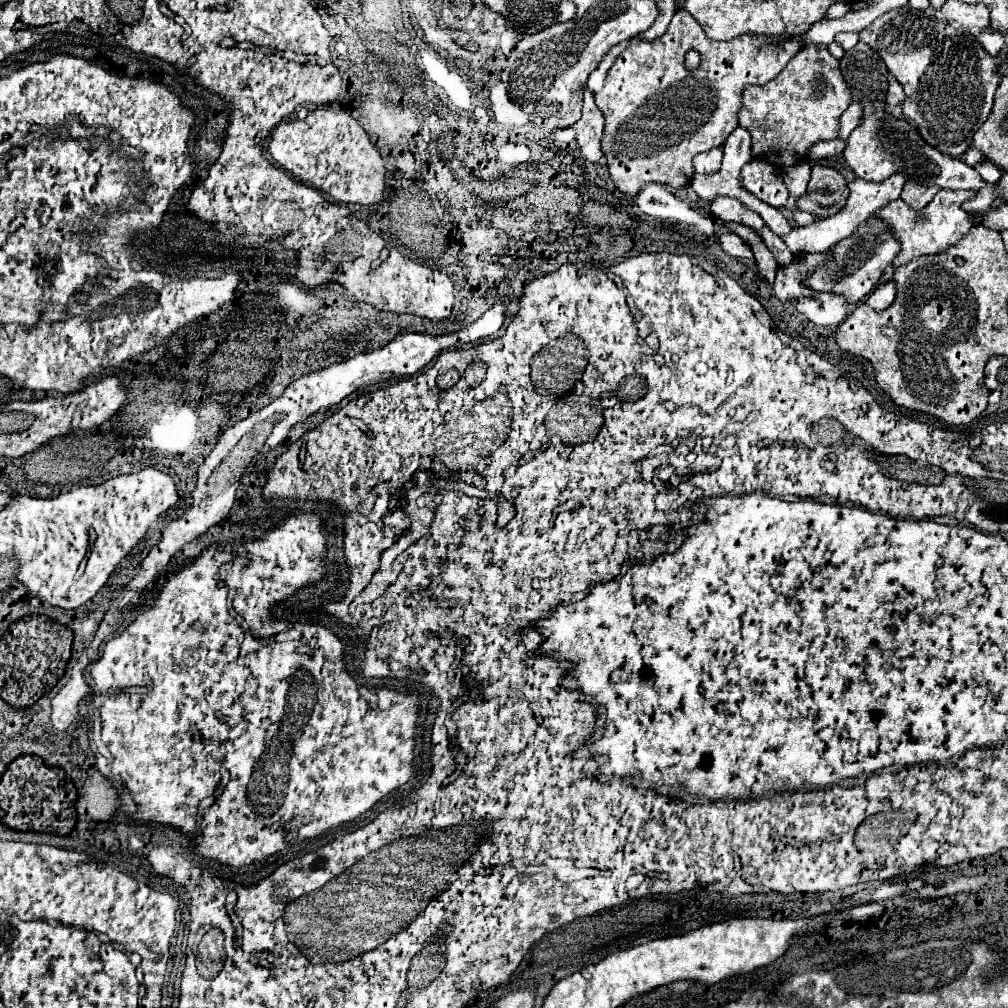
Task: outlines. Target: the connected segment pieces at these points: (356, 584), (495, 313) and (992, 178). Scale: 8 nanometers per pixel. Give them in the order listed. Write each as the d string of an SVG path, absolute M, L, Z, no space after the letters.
M396 508L394 512L392 510L388 516L384 519L385 526L381 528L378 524L358 524L358 528L352 528L354 522L348 522L346 526L346 536L344 536L344 558L346 558L346 564L348 564L348 570L350 570L349 588L345 595L344 600L347 603L352 603L353 600L361 595L366 586L370 584L374 574L380 570L380 556L386 548L390 548L394 542L410 528L409 516L408 516L408 528L404 528L404 520L399 520L401 509Z
M494 304L482 318L478 318L474 324L470 324L472 328L468 330L468 334L474 332L474 342L484 340L500 330L500 326L504 324L504 316L506 316L506 306Z
M986 160L984 164L978 164L974 170L976 170L976 172L980 174L980 178L982 178L984 182L988 182L988 184L996 184L996 182L1002 178L1000 170L998 170L990 160Z

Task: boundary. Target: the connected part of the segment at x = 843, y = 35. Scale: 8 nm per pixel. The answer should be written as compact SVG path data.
M840 32L840 34L836 36L836 42L838 42L844 50L854 48L854 44L858 42L858 34L856 34L856 32Z

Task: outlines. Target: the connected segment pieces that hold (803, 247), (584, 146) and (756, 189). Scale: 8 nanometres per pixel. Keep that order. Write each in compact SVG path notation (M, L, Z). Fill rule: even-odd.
M894 172L890 178L886 178L884 182L866 182L866 180L854 180L848 184L850 188L850 196L846 200L846 206L836 214L836 216L830 216L826 220L816 220L814 224L810 226L804 226L804 228L794 228L790 230L788 234L782 236L784 244L790 248L792 254L814 254L814 252L826 252L828 248L832 248L840 238L846 238L852 234L852 230L862 224L866 218L872 218L874 212L882 206L886 206L890 200L896 200L902 192L902 186L906 182L906 174L904 172Z
M584 92L582 118L574 124L574 130L576 130L576 142L580 148L580 156L588 162L598 162L602 158L602 150L600 150L602 128L604 128L604 116L594 104L594 94Z
M750 160L742 172L740 172L740 184L744 190L752 192L756 198L762 202L774 206L774 208L784 208L788 200L788 190L786 184L780 176L778 170L770 168L770 164L762 164L758 160Z

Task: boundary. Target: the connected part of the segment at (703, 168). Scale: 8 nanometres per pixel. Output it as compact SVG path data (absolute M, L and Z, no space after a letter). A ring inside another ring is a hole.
M721 147L713 148L704 152L704 154L698 154L694 158L694 168L696 172L716 172L716 168L720 168L723 158L723 150Z

